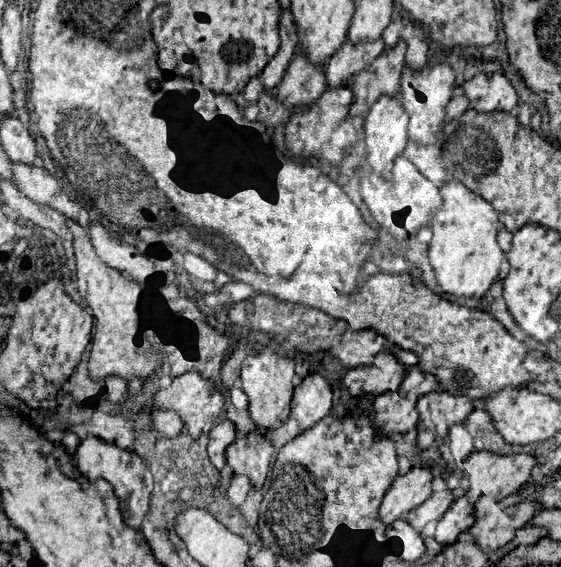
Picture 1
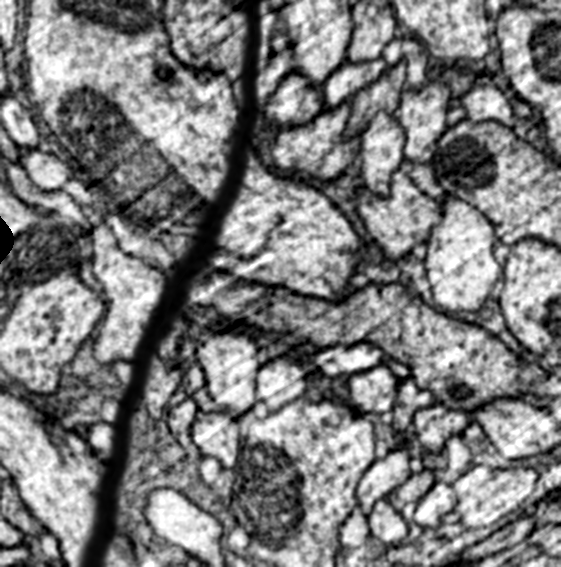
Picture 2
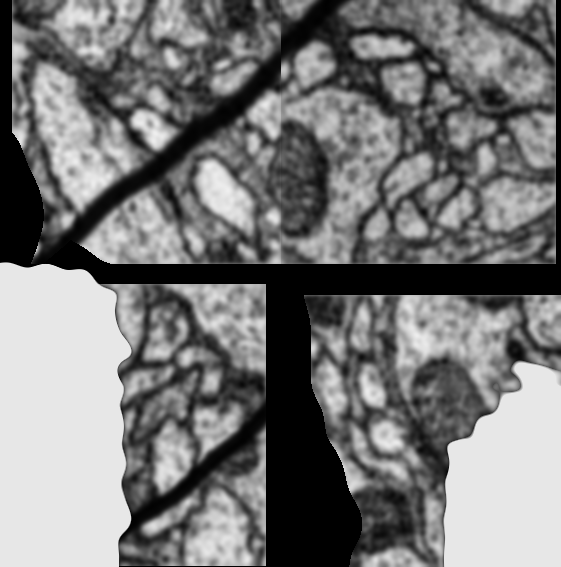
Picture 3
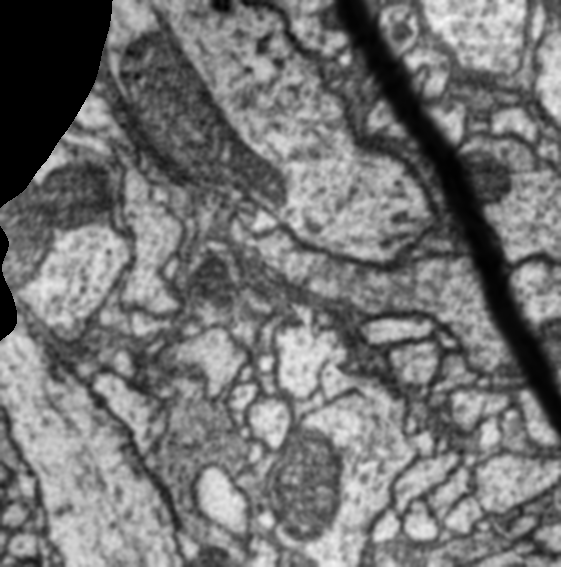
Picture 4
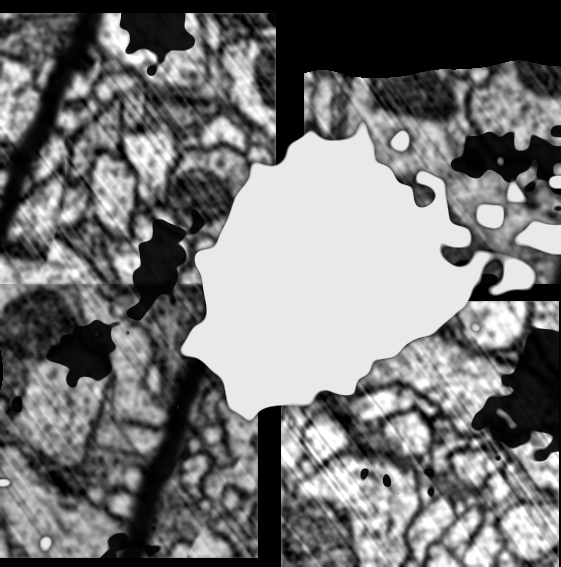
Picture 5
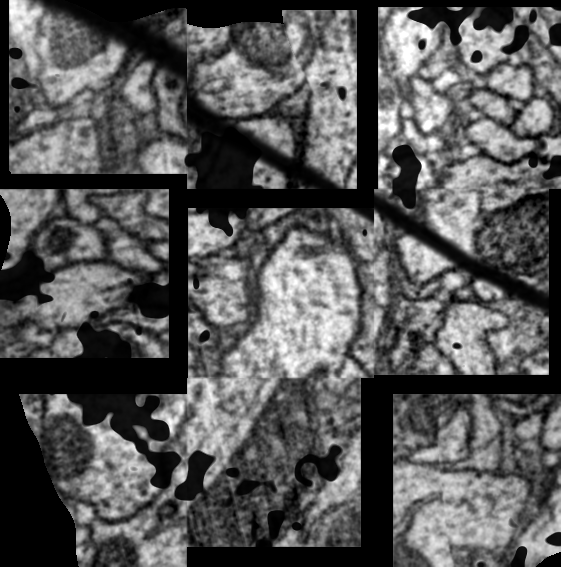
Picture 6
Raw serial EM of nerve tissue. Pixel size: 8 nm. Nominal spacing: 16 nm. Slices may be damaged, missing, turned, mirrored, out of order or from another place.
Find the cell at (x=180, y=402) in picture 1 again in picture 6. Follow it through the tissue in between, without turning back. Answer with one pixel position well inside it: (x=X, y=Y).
(x=462, y=337)

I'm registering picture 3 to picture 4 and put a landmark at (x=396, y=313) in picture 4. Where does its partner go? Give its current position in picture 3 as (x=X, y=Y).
(x=379, y=29)

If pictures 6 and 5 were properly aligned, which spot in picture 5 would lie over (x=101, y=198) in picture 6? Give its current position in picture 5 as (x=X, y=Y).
(x=117, y=109)

